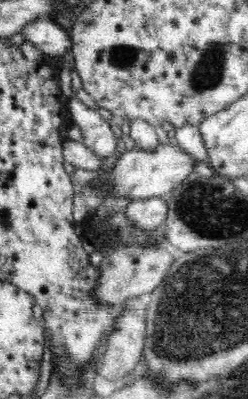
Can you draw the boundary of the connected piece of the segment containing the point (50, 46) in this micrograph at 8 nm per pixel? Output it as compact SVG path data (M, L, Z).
M53 18L32 21L21 33L24 41L34 44L45 57L62 57L72 47L66 25Z

